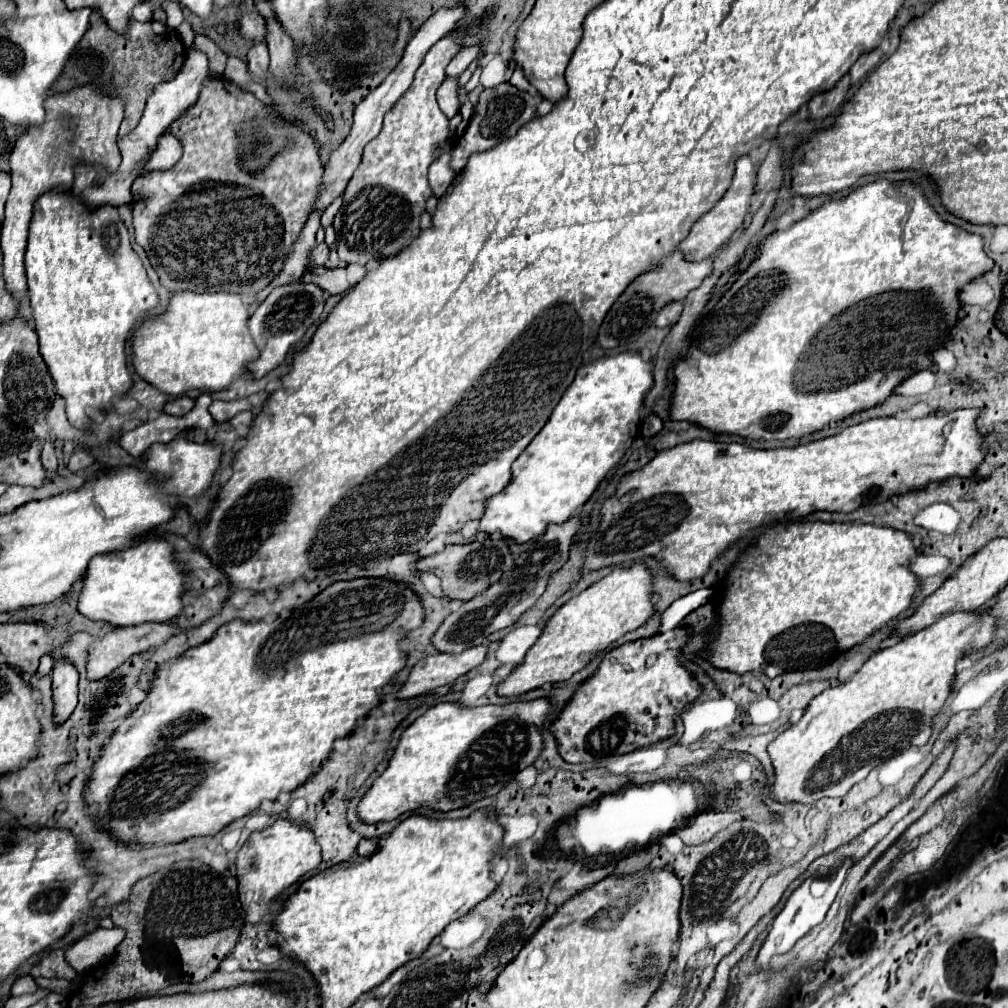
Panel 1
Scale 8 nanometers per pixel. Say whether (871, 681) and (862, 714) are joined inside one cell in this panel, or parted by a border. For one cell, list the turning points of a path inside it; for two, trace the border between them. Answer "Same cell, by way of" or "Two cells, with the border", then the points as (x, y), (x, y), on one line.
Same cell, by way of (859, 697)

